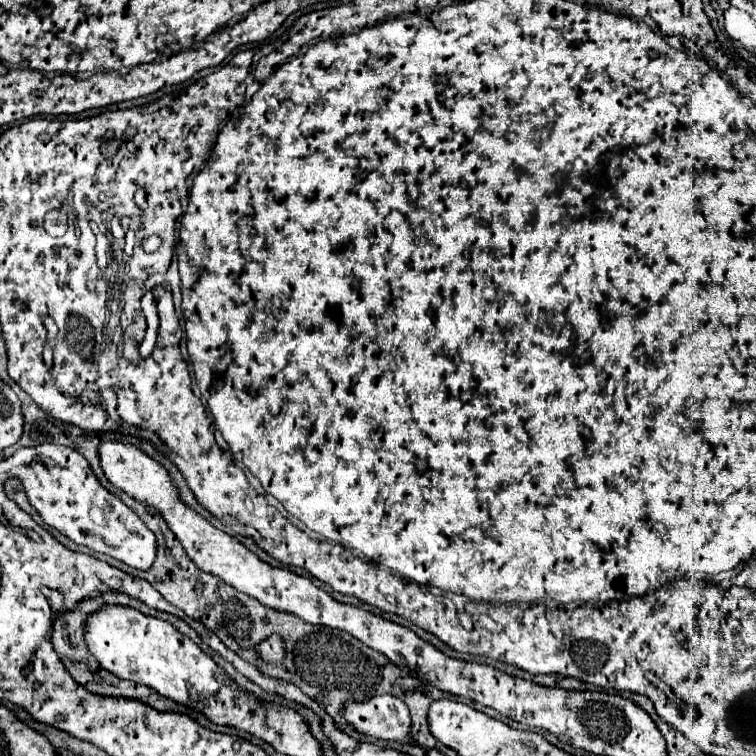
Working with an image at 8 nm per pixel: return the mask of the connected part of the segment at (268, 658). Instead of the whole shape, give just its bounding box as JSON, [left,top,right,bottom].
[256,635,286,665]

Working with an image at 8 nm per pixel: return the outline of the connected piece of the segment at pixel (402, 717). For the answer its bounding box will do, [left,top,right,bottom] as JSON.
[344,695,418,745]

